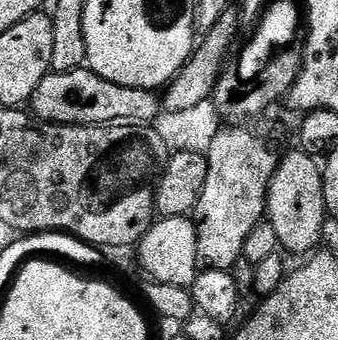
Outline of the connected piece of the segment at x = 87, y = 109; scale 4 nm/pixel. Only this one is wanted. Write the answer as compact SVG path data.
M89 68L73 72L52 72L33 92L29 110L38 121L53 126L109 126L112 124L151 124L161 111L161 98L154 90L125 88L97 76Z

